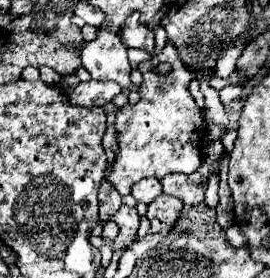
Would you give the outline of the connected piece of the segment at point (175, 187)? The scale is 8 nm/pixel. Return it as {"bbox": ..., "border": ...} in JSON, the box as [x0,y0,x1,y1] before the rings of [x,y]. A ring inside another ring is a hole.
{"bbox":[161,151,227,205],"border":[[[223,151],[223,155],[213,161],[213,163],[201,163],[199,169],[191,175],[183,175],[183,173],[171,173],[167,177],[161,179],[163,185],[163,193],[177,197],[183,205],[201,205],[205,199],[205,185],[209,175],[219,173],[221,161],[227,155],[227,151]]]}

